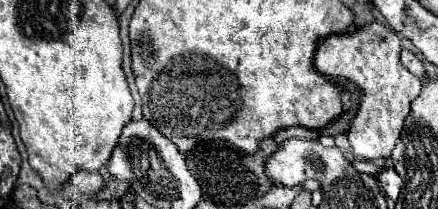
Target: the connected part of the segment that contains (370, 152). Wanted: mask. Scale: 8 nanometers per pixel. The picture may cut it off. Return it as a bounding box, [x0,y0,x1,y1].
[314,23,422,161]

